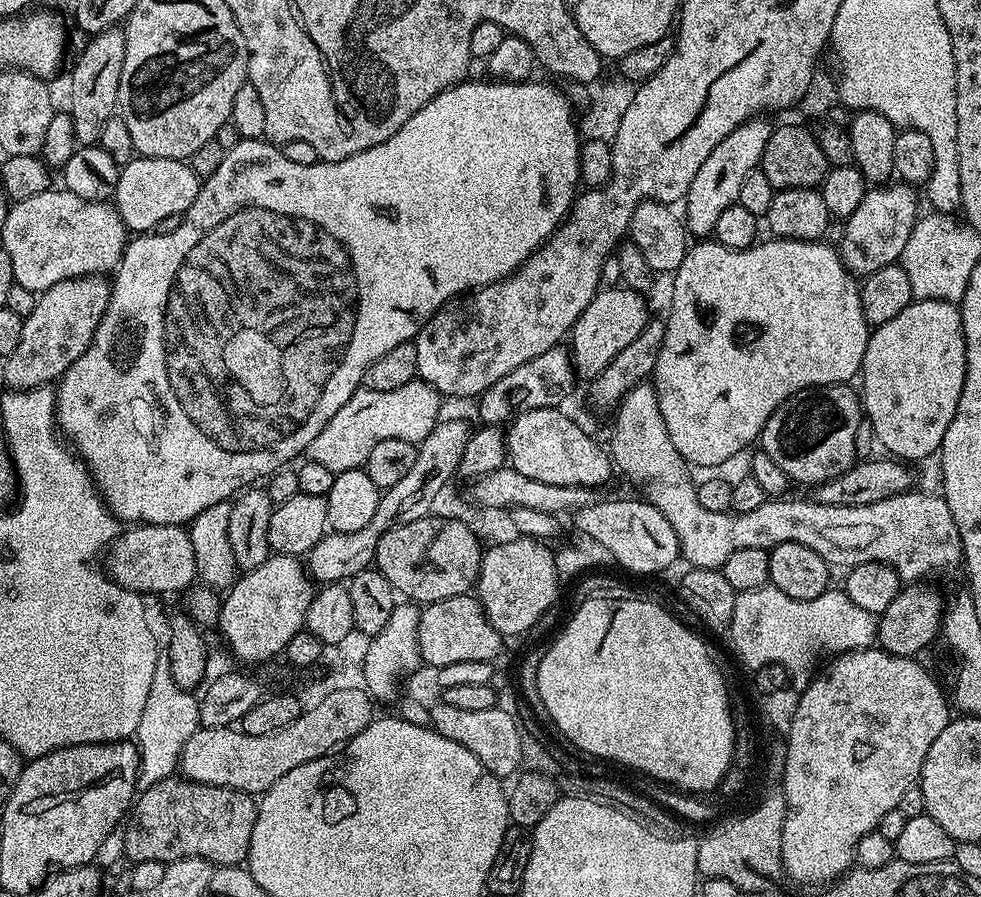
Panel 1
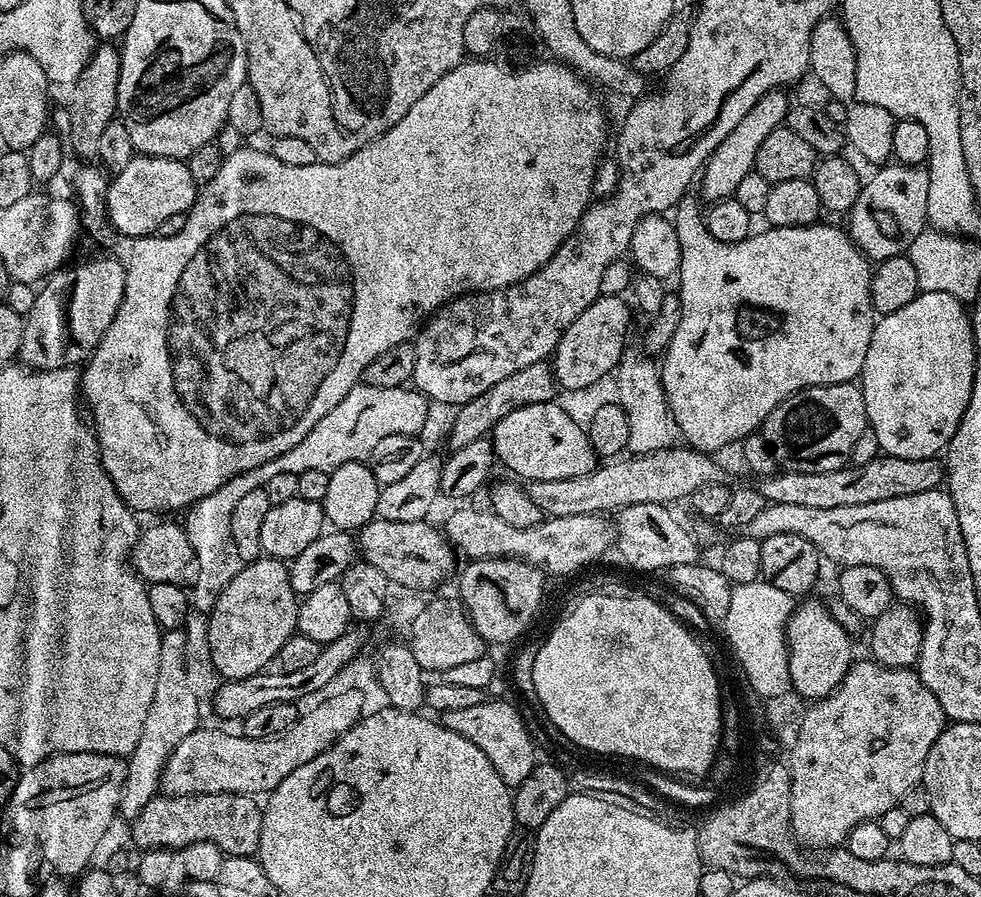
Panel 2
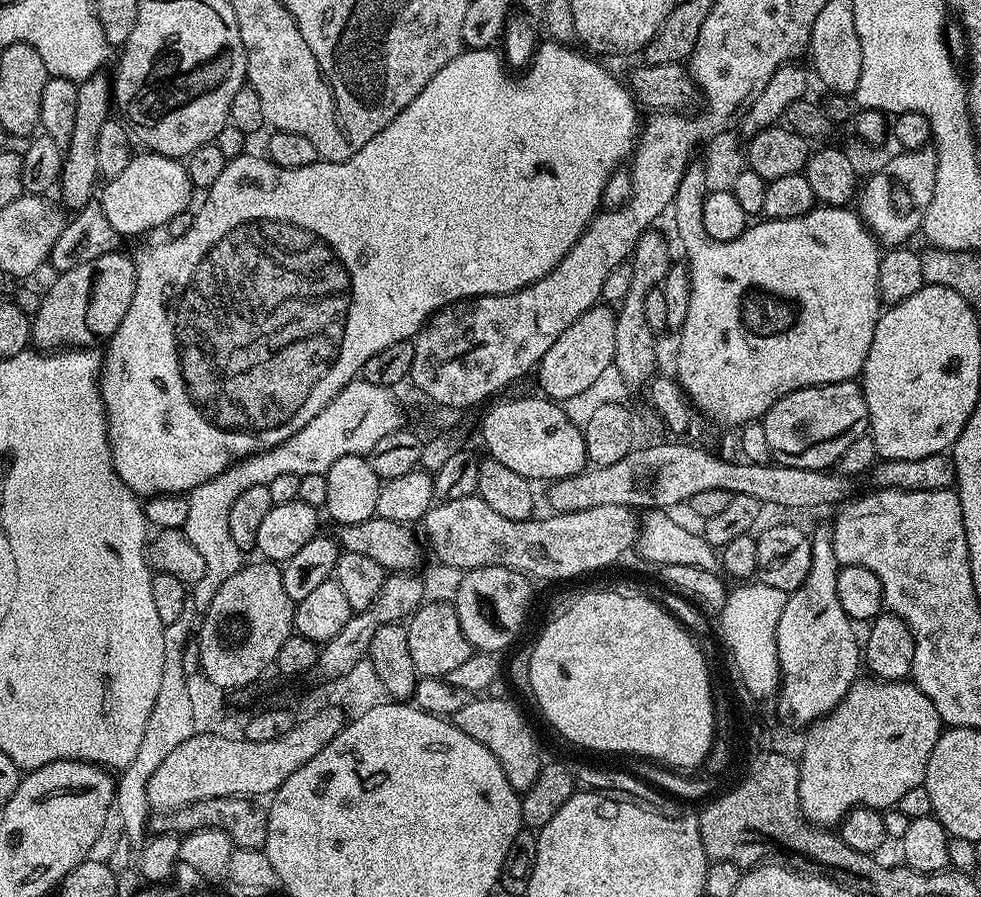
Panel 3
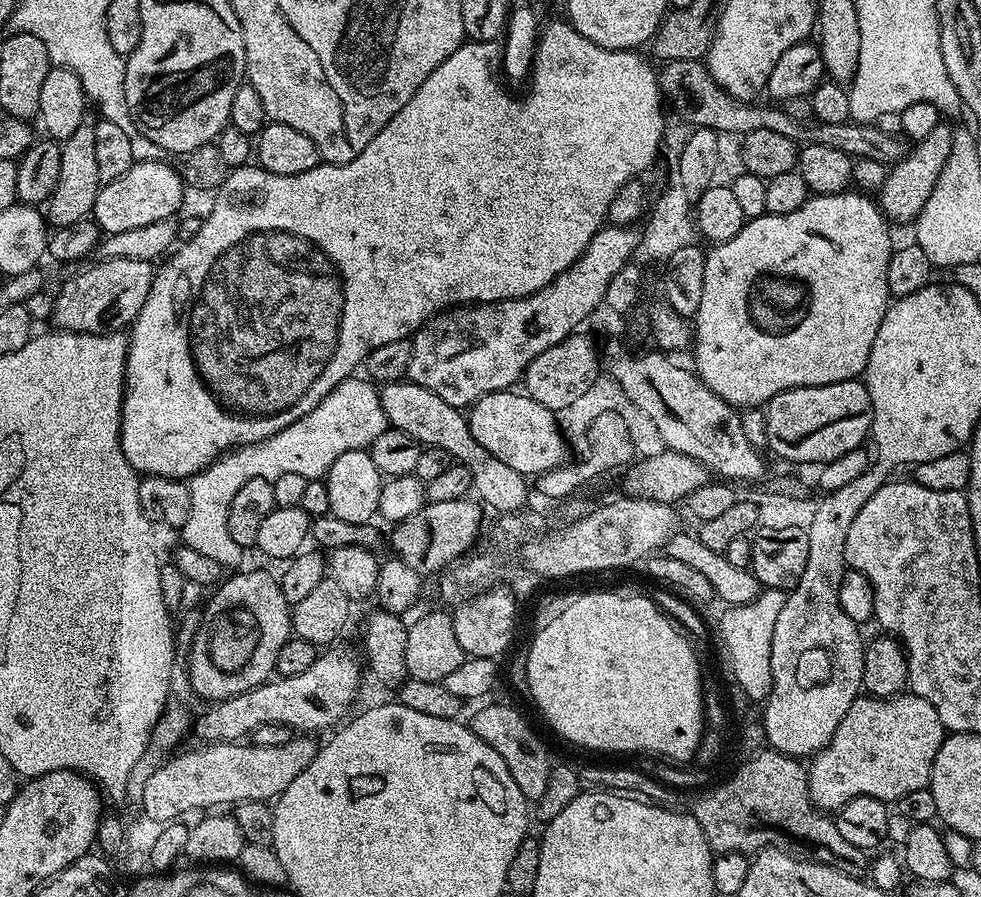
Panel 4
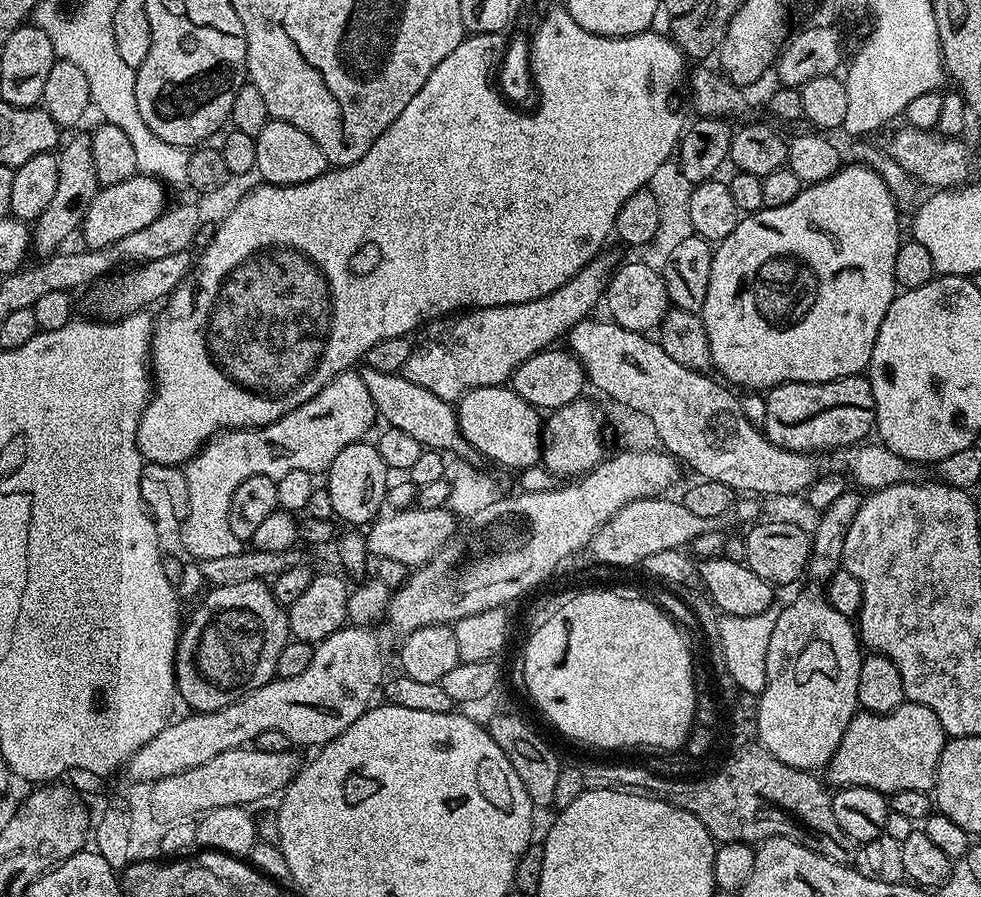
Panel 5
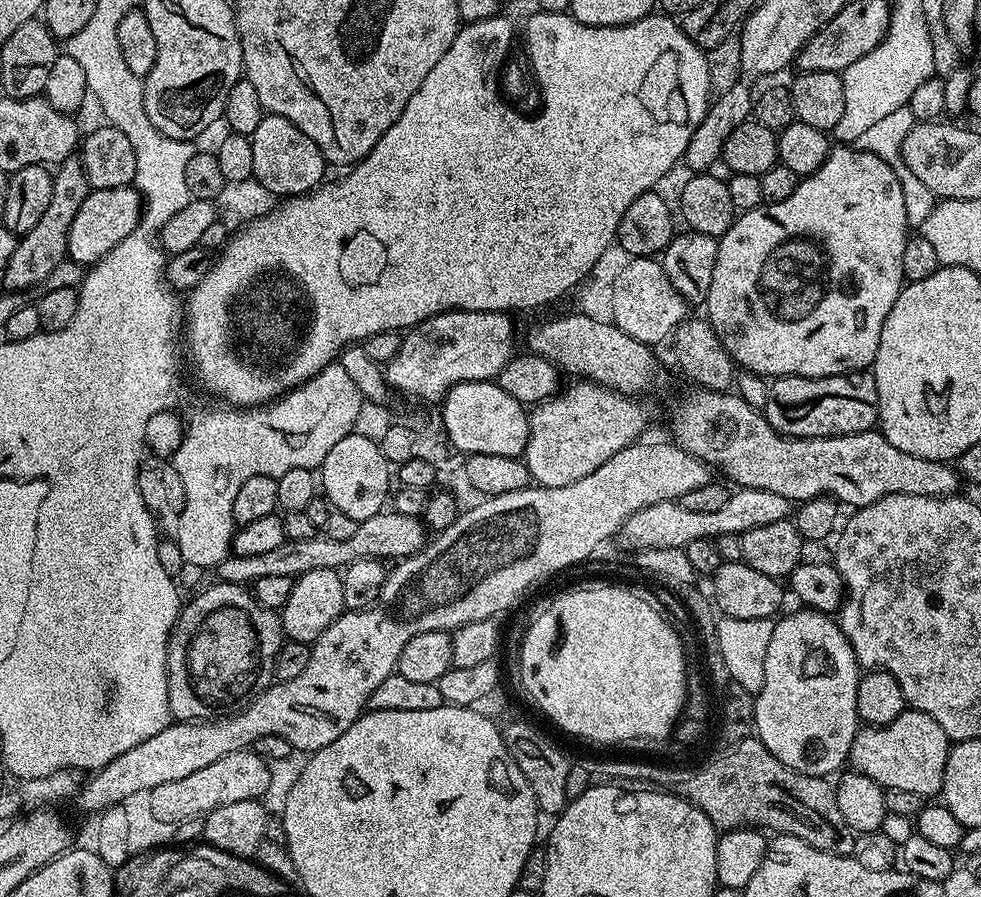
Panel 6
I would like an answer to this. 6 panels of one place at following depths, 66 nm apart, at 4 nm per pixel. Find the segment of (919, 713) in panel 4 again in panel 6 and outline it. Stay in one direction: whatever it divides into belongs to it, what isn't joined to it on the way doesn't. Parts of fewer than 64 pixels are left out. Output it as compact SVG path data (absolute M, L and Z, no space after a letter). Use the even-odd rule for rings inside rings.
M905 710L902 714L898 714L898 718L894 718L894 722L889 724L861 727L850 746L848 764L855 771L866 774L866 778L874 778L874 782L878 782L885 790L890 788L910 790L910 794L932 798L935 797L932 795L937 795L940 792L949 747L950 741L946 730L942 730L942 726L938 726L938 722L934 722L934 718L930 718L930 714Z

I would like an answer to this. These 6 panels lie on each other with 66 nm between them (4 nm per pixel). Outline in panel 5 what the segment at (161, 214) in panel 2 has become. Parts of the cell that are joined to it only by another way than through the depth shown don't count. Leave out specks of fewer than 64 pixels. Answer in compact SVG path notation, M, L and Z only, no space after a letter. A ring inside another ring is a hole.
M143 174L126 178L126 182L118 182L114 186L101 187L84 210L83 243L90 248L110 246L118 242L118 238L126 238L126 234L134 234L134 230L150 226L150 222L154 222L154 218L161 216L165 210L164 191L166 188L161 181Z

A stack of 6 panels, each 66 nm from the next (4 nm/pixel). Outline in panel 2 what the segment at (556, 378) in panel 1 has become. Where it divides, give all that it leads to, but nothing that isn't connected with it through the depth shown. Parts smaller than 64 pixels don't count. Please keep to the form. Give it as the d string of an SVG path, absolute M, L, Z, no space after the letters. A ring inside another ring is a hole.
M540 361L507 378L496 382L494 386L483 394L478 394L470 402L461 405L457 412L450 432L446 438L449 449L467 446L470 442L483 439L484 435L491 433L494 425L512 410L521 409L522 406L537 405L538 402L553 401L555 392L558 392L558 385L552 372L551 365L547 361Z

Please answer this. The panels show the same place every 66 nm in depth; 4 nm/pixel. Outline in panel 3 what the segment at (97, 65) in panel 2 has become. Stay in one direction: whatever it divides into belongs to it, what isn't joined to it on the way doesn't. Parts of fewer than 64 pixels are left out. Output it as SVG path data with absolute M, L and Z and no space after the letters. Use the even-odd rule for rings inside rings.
M97 74L89 78L89 80L79 81L74 130L71 133L68 148L64 149L64 173L60 176L58 185L58 193L60 192L61 200L59 200L59 203L65 209L79 210L94 198L94 193L97 191L98 181L100 180L100 175L98 174L98 153L96 150L96 147L98 147L98 133L102 130L103 124L110 119L111 112L108 111L113 111L113 108L114 84L109 77L107 80L104 74Z

